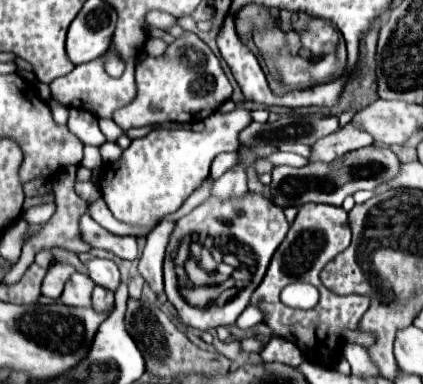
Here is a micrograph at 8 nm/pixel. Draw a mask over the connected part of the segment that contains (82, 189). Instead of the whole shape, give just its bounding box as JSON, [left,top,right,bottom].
[76,182,102,204]

